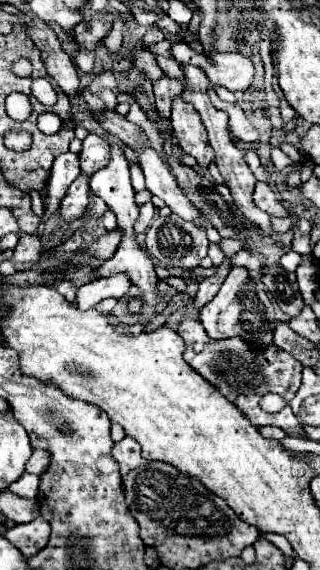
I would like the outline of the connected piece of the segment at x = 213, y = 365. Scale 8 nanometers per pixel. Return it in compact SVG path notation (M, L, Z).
M184 319L180 323L178 333L186 343L186 351L184 351L186 363L192 369L196 369L204 379L208 379L214 387L218 387L222 395L230 399L250 419L250 423L276 425L292 437L304 437L304 429L290 407L284 407L280 413L270 415L270 413L264 413L258 405L260 397L266 393L278 393L286 401L290 401L296 395L298 383L302 379L302 365L292 355L286 355L286 351L278 349L276 345L268 347L266 351L252 351L250 345L246 345L238 337L226 339L226 341L212 341L202 329L202 323L196 319Z

